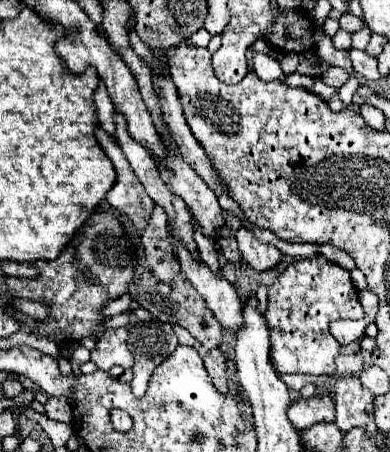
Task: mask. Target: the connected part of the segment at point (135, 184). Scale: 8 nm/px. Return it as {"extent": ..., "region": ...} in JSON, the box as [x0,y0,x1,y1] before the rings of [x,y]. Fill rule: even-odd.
{"extent":[95,124,153,230],"region":[[[101,124],[95,128],[95,138],[97,138],[99,146],[103,148],[105,156],[113,162],[115,172],[117,172],[117,180],[115,180],[113,188],[107,192],[107,202],[115,210],[127,214],[133,220],[133,224],[139,230],[143,230],[145,222],[147,222],[147,212],[151,212],[151,208],[153,208],[153,200],[145,192],[143,184],[139,184],[139,178],[127,164],[127,158],[123,156],[115,138],[111,134],[107,134]]]}

